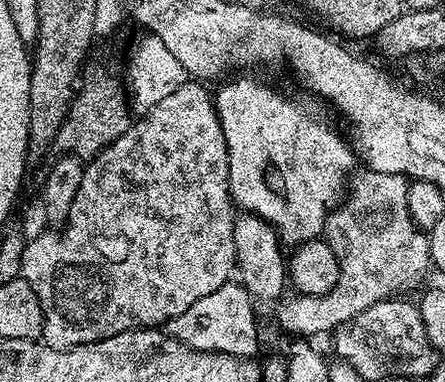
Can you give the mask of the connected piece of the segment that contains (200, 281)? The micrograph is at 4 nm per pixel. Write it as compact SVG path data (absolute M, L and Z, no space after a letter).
M187 80L180 84L177 92L169 91L163 95L161 104L142 115L143 119L132 121L131 127L110 146L106 146L95 158L90 159L83 167L81 188L77 188L72 208L69 210L63 230L48 228L37 237L30 239L23 247L22 277L37 292L37 300L41 300L43 313L42 341L58 350L70 346L80 346L90 342L100 342L109 336L117 336L117 332L133 330L137 326L154 326L166 324L170 318L181 316L201 296L209 296L209 292L217 292L232 277L235 265L235 245L233 244L233 228L235 227L236 207L231 200L229 188L229 152L225 142L225 132L221 128L219 114L215 110L215 99L212 91L206 90L199 80Z

